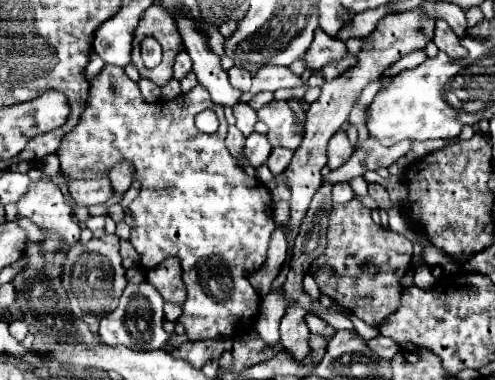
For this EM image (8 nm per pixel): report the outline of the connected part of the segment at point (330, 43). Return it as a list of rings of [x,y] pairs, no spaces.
[[[318,28],[316,34],[314,34],[314,42],[312,42],[312,46],[308,48],[308,52],[304,54],[302,60],[304,60],[306,68],[320,70],[324,64],[334,62],[334,60],[340,60],[346,54],[348,54],[348,50],[346,50],[344,42],[340,42],[340,40],[328,36],[328,34],[324,34]]]

